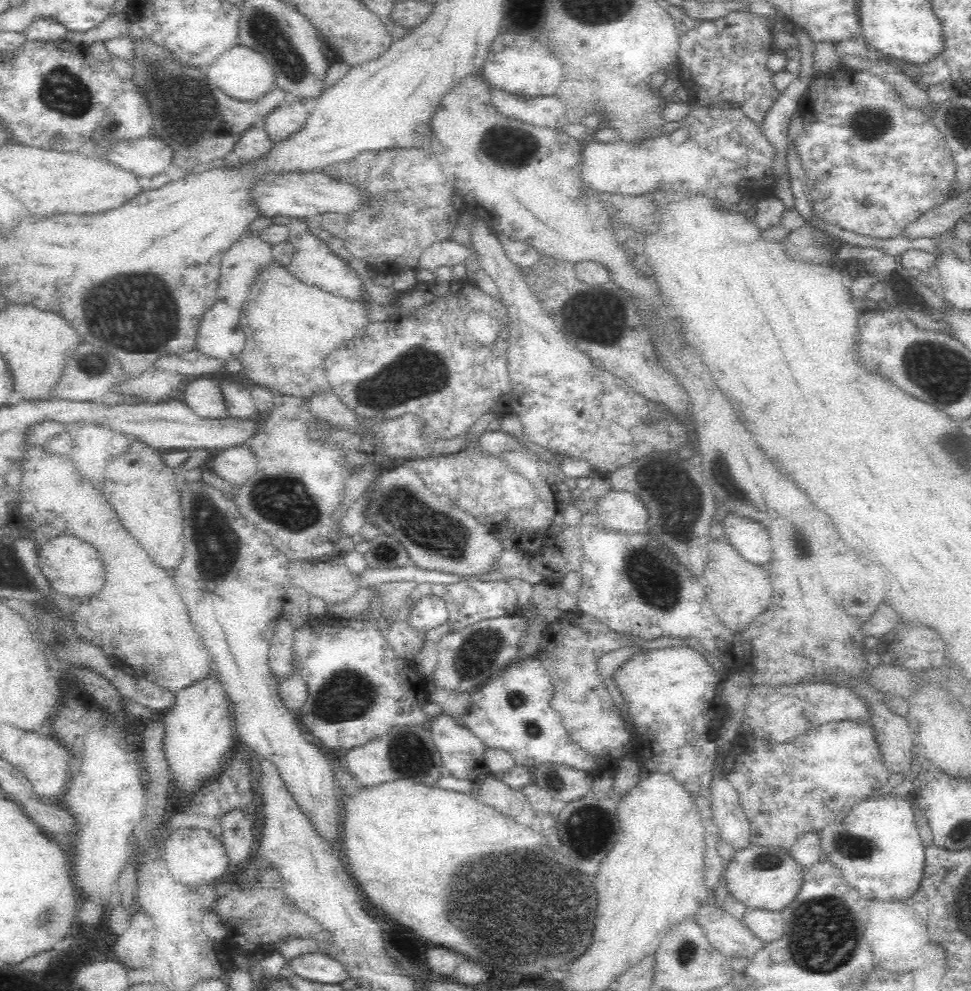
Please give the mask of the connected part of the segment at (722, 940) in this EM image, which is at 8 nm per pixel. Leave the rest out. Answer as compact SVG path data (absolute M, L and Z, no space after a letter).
M715 901L702 905L694 917L701 923L710 944L732 959L751 960L767 944Z

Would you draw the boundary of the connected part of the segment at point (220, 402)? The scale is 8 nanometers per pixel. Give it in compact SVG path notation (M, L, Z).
M199 376L186 380L177 394L194 413L202 418L213 419L229 416L215 376Z

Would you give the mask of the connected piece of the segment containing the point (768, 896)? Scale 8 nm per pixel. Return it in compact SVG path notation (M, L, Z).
M760 846L727 852L722 889L730 891L744 905L766 910L784 910L801 892L804 866L793 857L791 849Z

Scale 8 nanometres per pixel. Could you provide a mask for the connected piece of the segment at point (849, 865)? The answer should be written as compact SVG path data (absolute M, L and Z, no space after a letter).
M896 794L870 795L868 799L854 803L846 810L842 822L828 824L819 832L822 858L838 869L838 874L848 888L854 889L868 900L903 900L918 892L925 873L925 847L927 834L920 834L921 819L911 798L900 798Z

